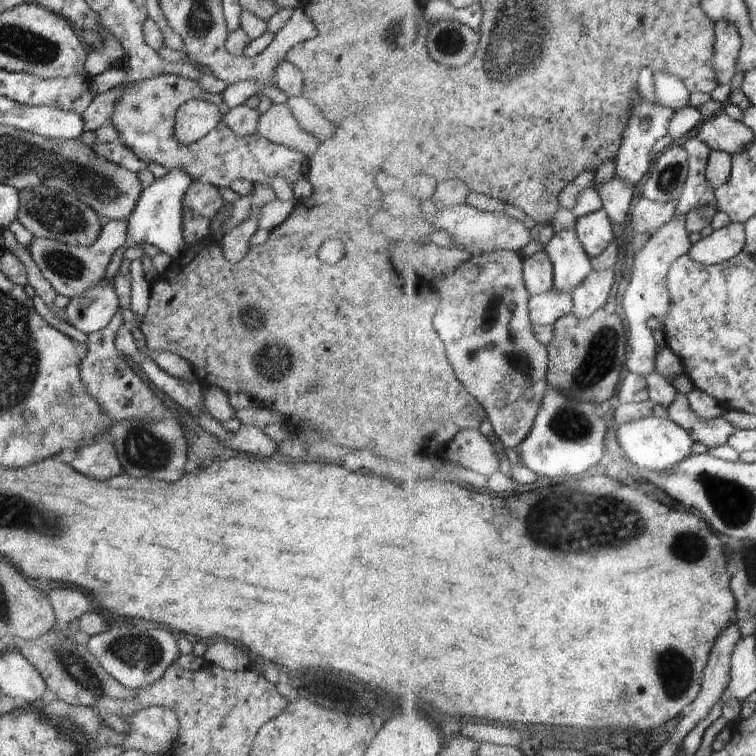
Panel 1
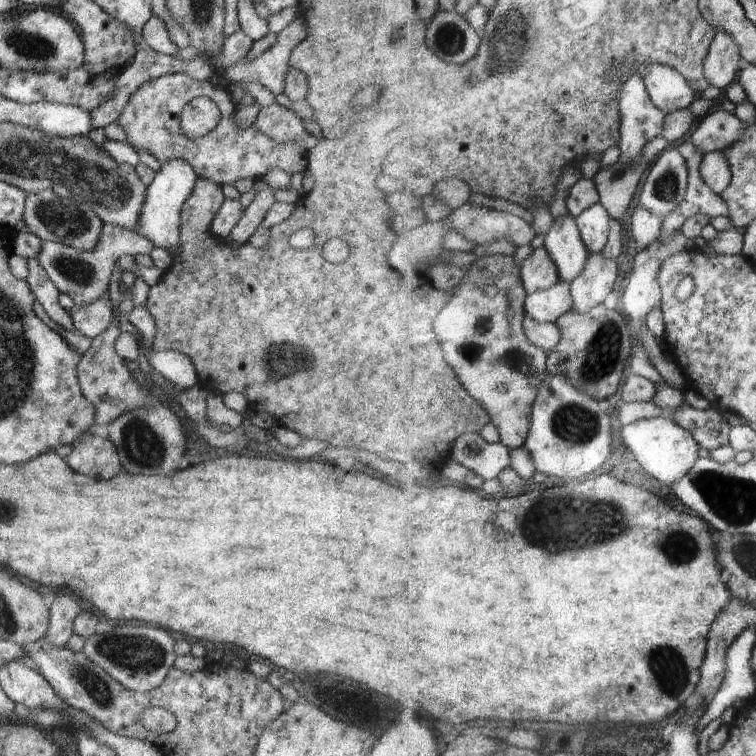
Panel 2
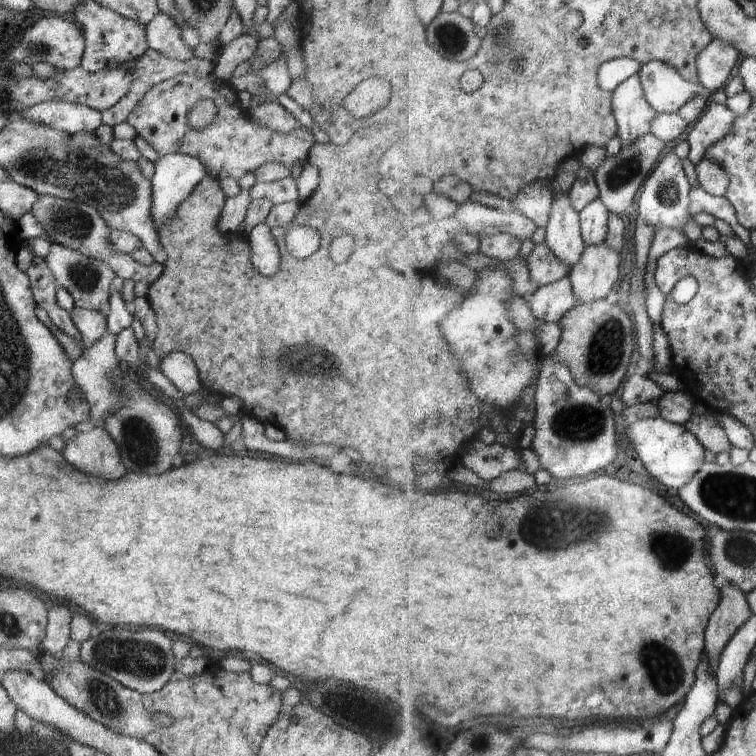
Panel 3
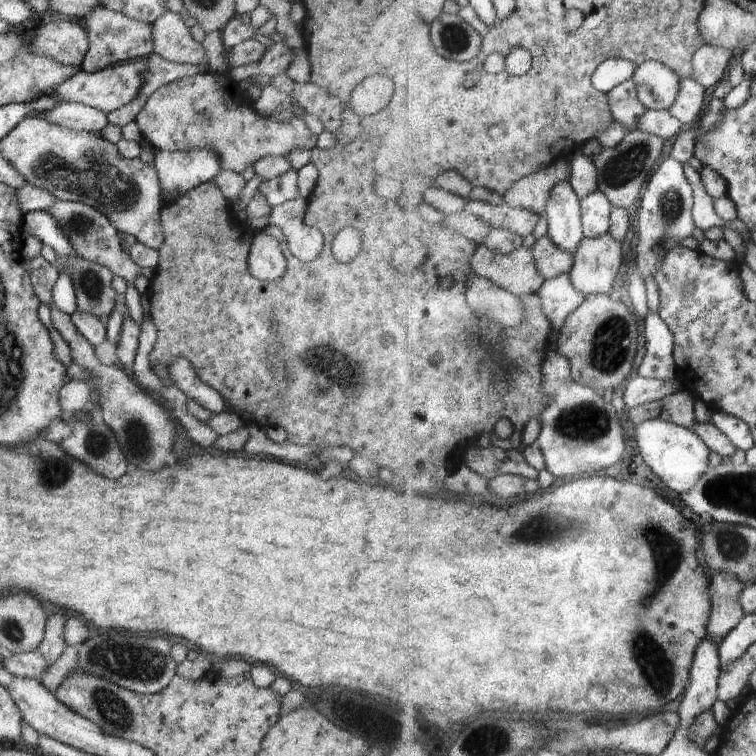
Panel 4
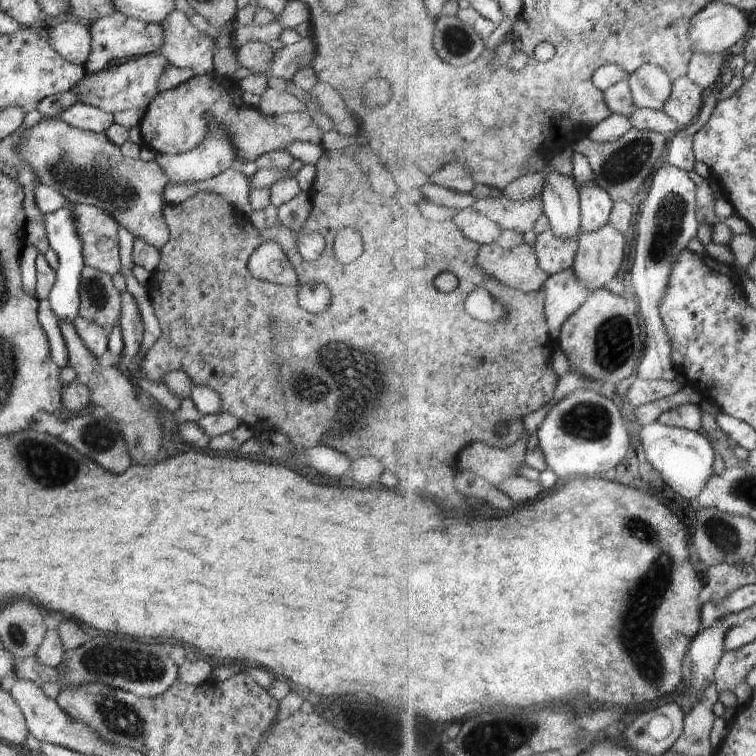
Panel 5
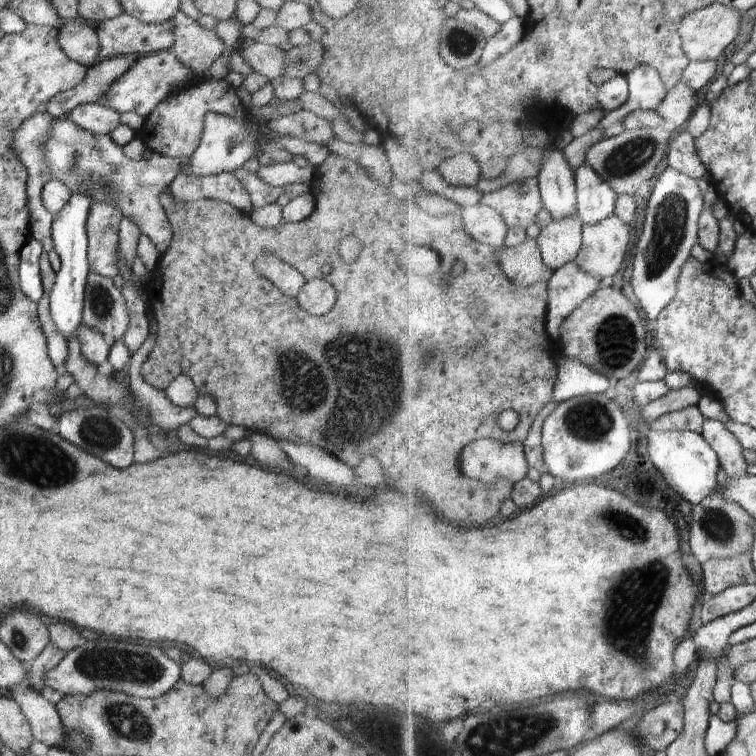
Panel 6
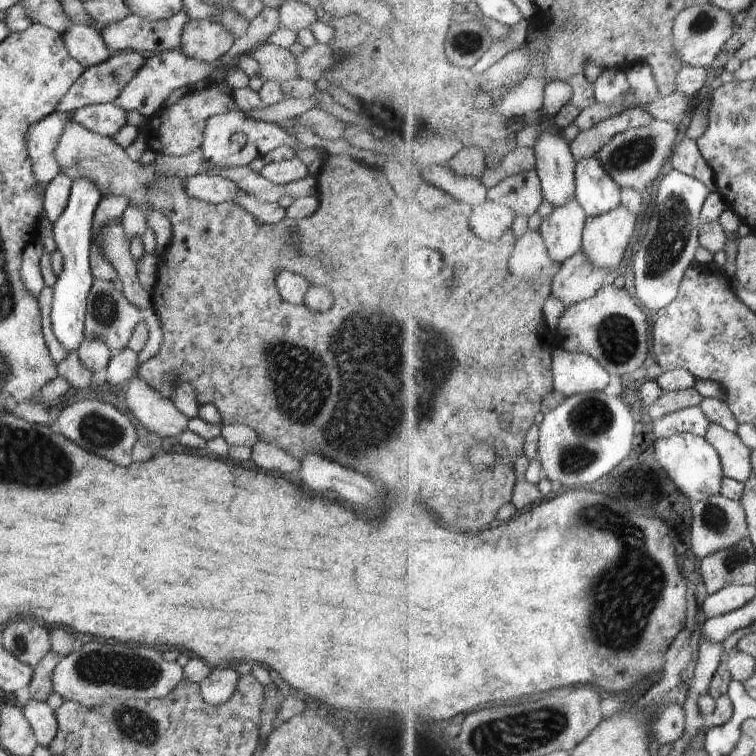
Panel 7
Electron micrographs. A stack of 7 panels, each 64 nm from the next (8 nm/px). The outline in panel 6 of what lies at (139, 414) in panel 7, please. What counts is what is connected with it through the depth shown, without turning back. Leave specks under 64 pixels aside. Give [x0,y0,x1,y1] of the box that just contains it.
[81,271,198,432]

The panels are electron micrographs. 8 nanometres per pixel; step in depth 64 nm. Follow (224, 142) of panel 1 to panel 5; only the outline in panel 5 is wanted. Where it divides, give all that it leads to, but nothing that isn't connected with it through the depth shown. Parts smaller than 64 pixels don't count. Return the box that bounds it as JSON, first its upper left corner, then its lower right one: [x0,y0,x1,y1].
[139,72,324,165]

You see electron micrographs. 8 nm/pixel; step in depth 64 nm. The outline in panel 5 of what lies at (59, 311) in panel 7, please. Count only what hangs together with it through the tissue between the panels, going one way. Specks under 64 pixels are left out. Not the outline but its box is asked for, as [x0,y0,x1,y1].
[42,203,85,320]

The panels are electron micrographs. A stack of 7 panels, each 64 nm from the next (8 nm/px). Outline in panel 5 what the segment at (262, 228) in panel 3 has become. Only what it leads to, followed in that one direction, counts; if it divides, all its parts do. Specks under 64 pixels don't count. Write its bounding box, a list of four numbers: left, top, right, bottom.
[248,240,297,286]

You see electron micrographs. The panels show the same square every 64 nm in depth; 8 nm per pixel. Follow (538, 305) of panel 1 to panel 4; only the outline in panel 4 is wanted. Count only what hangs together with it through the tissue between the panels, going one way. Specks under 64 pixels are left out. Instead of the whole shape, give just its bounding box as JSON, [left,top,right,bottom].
[538,273,585,331]

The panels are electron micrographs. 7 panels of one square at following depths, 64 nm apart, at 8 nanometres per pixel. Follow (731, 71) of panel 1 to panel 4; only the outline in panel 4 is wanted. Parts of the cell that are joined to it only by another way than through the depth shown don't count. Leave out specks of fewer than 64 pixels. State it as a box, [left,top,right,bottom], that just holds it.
[693,45,736,90]

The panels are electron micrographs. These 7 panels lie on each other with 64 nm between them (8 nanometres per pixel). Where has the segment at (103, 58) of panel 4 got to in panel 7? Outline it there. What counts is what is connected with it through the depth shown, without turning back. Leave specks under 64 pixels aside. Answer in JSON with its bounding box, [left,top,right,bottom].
[99,11,189,54]

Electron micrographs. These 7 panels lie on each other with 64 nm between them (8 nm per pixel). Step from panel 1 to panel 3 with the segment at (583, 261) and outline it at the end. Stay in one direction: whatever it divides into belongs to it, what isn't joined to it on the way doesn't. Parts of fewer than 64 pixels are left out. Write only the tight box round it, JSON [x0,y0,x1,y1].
[547,194,587,268]

